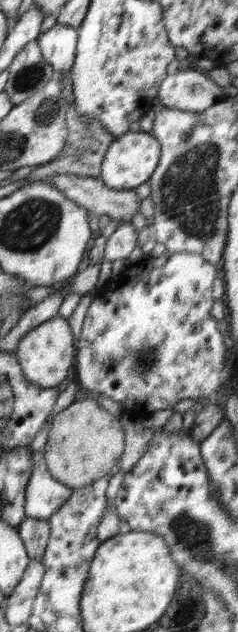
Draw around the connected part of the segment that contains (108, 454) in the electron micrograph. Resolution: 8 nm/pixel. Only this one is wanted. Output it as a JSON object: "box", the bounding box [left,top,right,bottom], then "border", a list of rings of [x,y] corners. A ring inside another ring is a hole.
{"box":[43,398,125,488],"border":[[[95,398],[78,400],[57,413],[50,424],[48,443],[43,449],[48,472],[62,484],[81,488],[108,475],[125,449],[124,430]]]}

